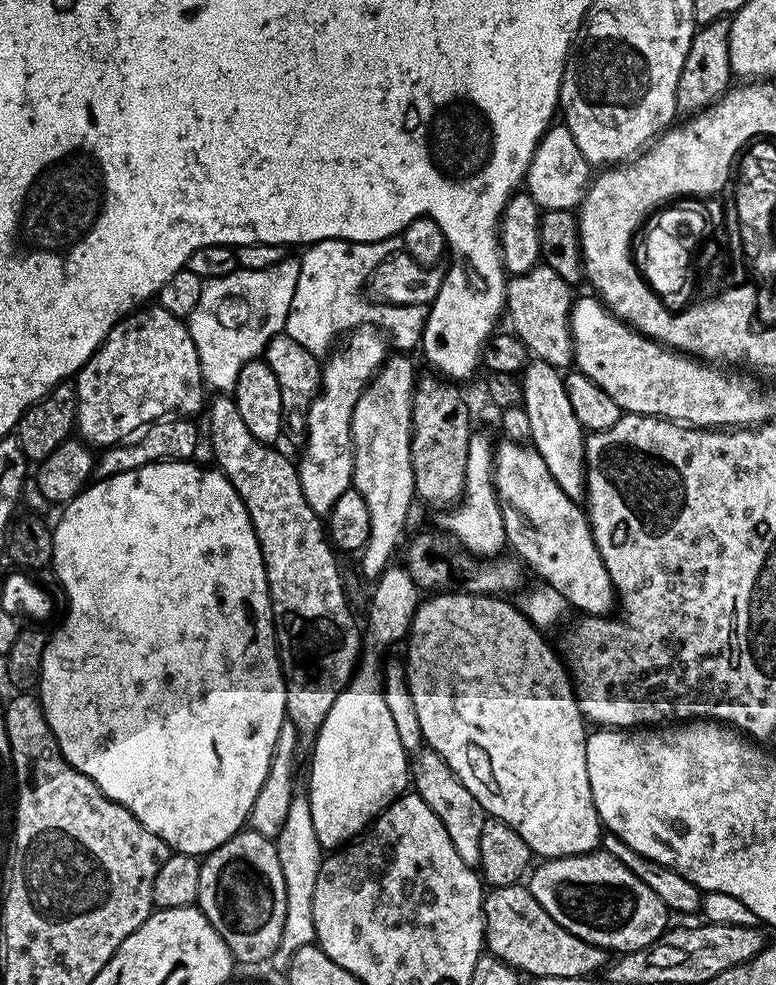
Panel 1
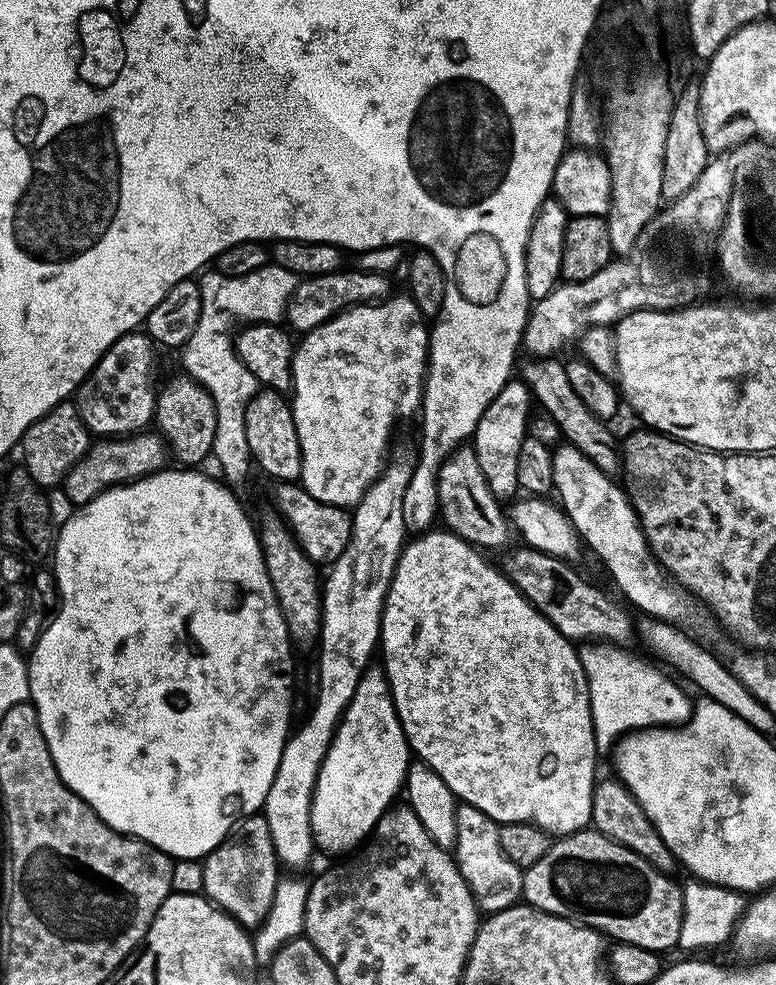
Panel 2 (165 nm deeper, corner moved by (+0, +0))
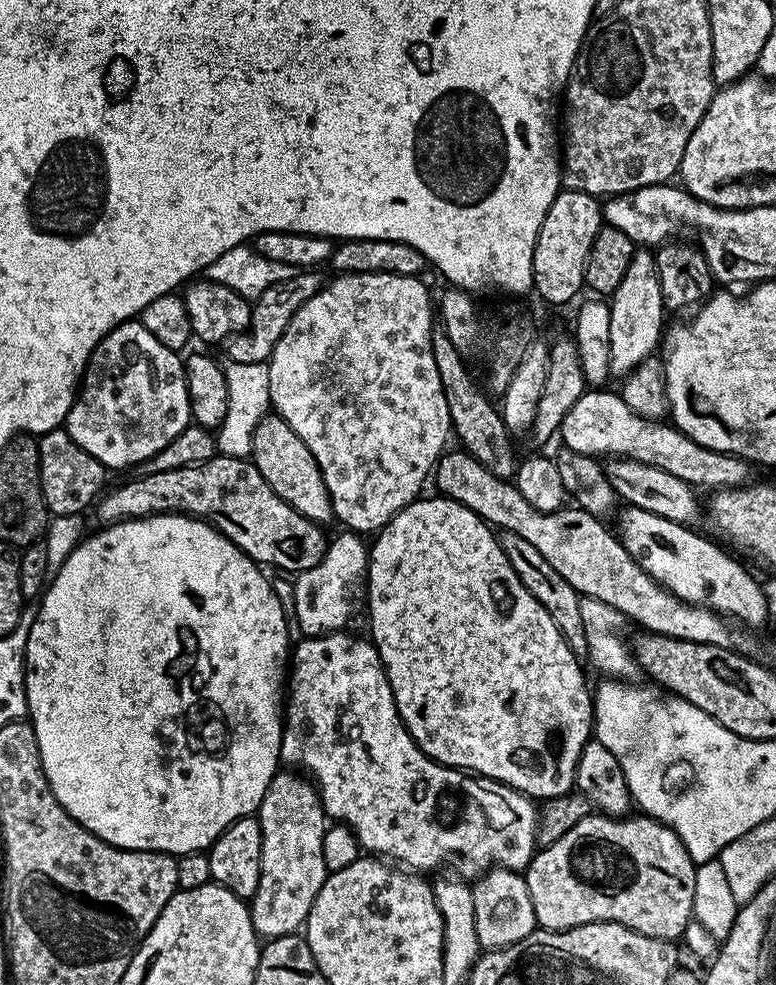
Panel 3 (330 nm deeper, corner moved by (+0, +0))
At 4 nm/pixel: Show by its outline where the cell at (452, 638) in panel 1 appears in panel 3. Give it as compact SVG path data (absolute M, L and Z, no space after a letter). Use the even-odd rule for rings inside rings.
M431 494L431 495L432 495L432 496L428 496L428 497L426 497L426 496L427 496L427 495L425 495L425 496L424 496L424 497L423 497L423 498L417 498L417 499L415 499L415 500L413 500L413 501L412 501L412 503L410 503L410 504L408 504L408 505L407 505L407 506L405 506L405 507L404 507L404 509L402 509L402 510L401 510L401 511L400 511L400 512L399 512L399 514L398 514L398 515L397 515L397 516L395 516L395 517L394 517L394 518L393 518L393 520L391 520L391 522L389 522L389 523L388 523L388 524L387 524L387 526L385 526L385 527L383 527L383 528L381 528L381 529L380 529L380 531L379 531L379 532L377 532L377 533L375 533L375 536L374 536L374 539L373 539L373 540L376 540L376 541L374 541L374 542L372 542L372 541L371 541L371 544L370 544L370 551L369 551L369 554L368 554L368 564L367 564L367 571L366 571L366 581L367 581L367 580L368 580L368 620L369 620L369 622L370 622L370 623L372 623L372 633L370 633L370 639L371 639L371 641L372 641L372 643L373 643L373 644L375 644L375 646L376 646L376 648L377 648L377 650L378 650L378 651L379 651L379 652L380 652L380 660L381 660L381 661L382 661L382 663L384 663L384 673L385 673L385 674L386 674L386 675L387 675L387 676L388 676L388 681L389 681L389 682L390 682L390 686L391 686L391 687L392 687L392 693L393 693L393 694L394 694L394 702L395 702L395 703L396 703L396 709L397 709L397 710L398 710L398 714L399 714L399 715L400 715L400 717L401 717L401 718L402 718L402 722L403 722L403 723L404 723L404 725L406 725L406 726L407 726L407 728L408 728L408 732L409 732L409 734L411 734L411 736L412 736L412 738L413 738L413 740L415 740L415 742L416 742L416 745L417 745L417 746L419 746L419 747L420 747L420 749L422 749L422 750L423 750L423 752L424 752L424 753L426 753L426 754L427 754L427 755L428 755L428 756L429 756L429 757L430 757L430 759L431 759L431 760L435 760L435 761L436 761L436 763L437 763L437 764L439 764L439 765L441 765L441 766L443 766L443 767L444 767L444 768L445 768L445 769L448 769L448 770L467 770L467 771L468 771L468 772L469 772L469 773L472 773L472 774L475 774L475 775L478 775L478 776L488 776L488 777L490 777L490 779L491 779L491 780L497 780L497 781L498 781L498 782L502 782L502 783L503 783L503 784L509 784L509 786L510 786L510 787L511 787L511 788L517 788L517 790L519 790L519 792L522 792L522 793L524 793L524 795L526 795L526 796L531 796L531 797L532 797L532 799L533 799L533 801L536 801L536 802L543 802L543 801L546 801L546 800L549 800L549 799L550 799L550 798L554 798L554 797L555 797L555 796L564 796L564 795L565 795L565 794L567 794L567 793L568 793L568 792L570 792L570 791L573 791L573 788L574 788L574 785L575 785L575 783L576 783L576 763L577 763L577 762L578 762L578 758L579 758L579 757L580 757L580 755L581 755L581 754L582 754L582 750L583 750L583 749L584 749L584 747L585 747L585 746L586 746L586 742L587 742L587 741L588 741L588 739L590 739L590 737L591 737L591 736L592 736L592 735L593 735L593 732L594 732L594 696L593 696L593 693L592 693L592 692L591 692L591 691L590 691L590 684L589 684L589 688L588 688L588 680L587 680L587 678L586 678L586 677L584 677L584 672L583 672L583 670L582 670L582 669L580 669L580 664L582 664L582 660L581 660L581 657L579 657L579 656L577 656L577 655L576 655L576 653L575 653L575 652L573 652L573 651L572 651L572 648L571 648L571 646L570 646L570 645L568 645L568 643L567 643L567 642L566 642L566 638L565 638L565 637L564 637L564 635L563 635L563 634L562 634L562 633L560 633L560 631L559 631L559 630L558 630L558 626L554 626L554 618L550 618L550 614L549 614L549 613L548 613L548 611L547 611L547 610L546 610L546 609L545 609L545 608L544 608L544 607L542 607L542 605L540 605L540 604L539 604L539 603L538 603L538 601L536 601L536 600L535 600L535 598L533 598L533 596L532 596L532 595L531 595L531 594L530 594L530 590L526 590L526 586L525 586L525 585L524 585L524 583L523 583L523 582L522 582L522 581L521 581L521 580L520 580L520 579L519 579L519 578L518 578L518 574L517 574L517 573L516 573L516 571L515 571L515 570L514 570L514 566L510 566L510 558L506 558L506 554L505 554L505 553L504 553L504 551L503 551L503 550L502 550L502 546L501 546L501 545L500 545L500 541L499 541L499 539L498 539L498 536L497 536L497 533L496 533L496 532L495 532L495 531L493 531L493 529L492 529L492 528L491 528L491 527L490 527L490 525L488 525L488 523L486 523L486 522L485 522L485 520L484 520L484 519L482 519L482 517L480 517L480 516L479 516L479 515L478 515L478 514L474 514L474 510L470 510L470 509L469 509L469 508L467 508L467 507L466 507L466 506L462 506L462 505L461 505L461 504L460 504L460 503L459 503L459 502L457 502L457 501L456 501L456 500L449 500L449 499L448 499L448 497L447 497L447 496L445 496L445 495L443 495L443 494Z

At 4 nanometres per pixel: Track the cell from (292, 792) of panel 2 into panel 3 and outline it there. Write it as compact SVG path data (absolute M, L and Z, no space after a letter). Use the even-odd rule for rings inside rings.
M292 770L277 771L260 803L258 819L262 834L262 850L258 890L250 901L252 925L256 928L257 937L260 938L291 936L299 929L296 928L299 924L301 927L307 921L310 906L314 906L314 898L318 898L318 890L322 890L324 879L329 874L326 862L322 858L326 817L324 807L320 805L320 794L316 790L315 783Z

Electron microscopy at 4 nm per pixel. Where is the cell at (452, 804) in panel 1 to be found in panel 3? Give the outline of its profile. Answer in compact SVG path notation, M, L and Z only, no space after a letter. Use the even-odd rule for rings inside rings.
M493 866L472 884L474 894L474 926L478 930L481 949L505 948L522 942L538 925L534 914L534 902L530 902L528 883L519 871Z

